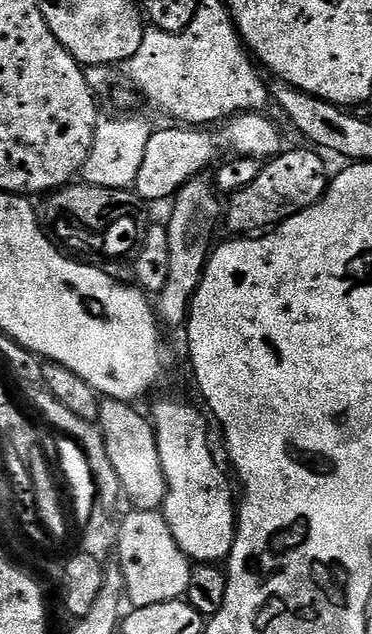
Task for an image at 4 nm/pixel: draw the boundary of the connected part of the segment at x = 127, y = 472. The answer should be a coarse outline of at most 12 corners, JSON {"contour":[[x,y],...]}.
{"contour":[[100,401],[99,431],[126,501],[159,510],[167,495],[151,419]]}

